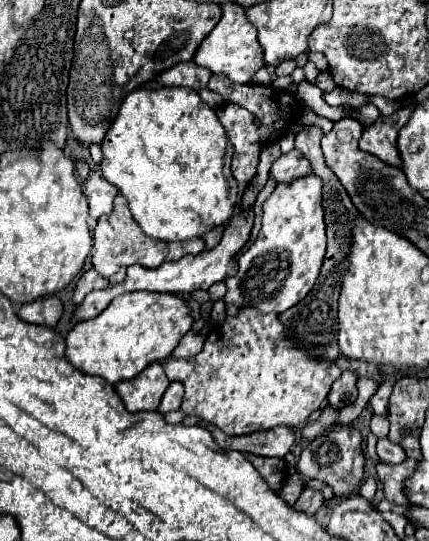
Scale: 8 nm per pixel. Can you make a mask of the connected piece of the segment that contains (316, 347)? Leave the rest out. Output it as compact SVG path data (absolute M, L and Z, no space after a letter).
M307 126L301 130L301 134L297 134L295 138L295 148L311 162L313 174L317 174L323 180L323 210L325 210L325 224L327 224L327 254L325 254L325 262L321 266L321 274L313 286L313 290L309 292L309 296L305 296L305 300L301 300L301 304L289 308L287 312L283 312L279 316L281 324L287 328L289 332L289 342L295 344L295 348L301 348L303 352L307 352L309 356L323 356L323 360L337 360L339 358L339 346L337 346L337 298L341 292L341 282L345 276L345 270L349 266L349 250L351 250L351 240L353 240L353 226L357 222L357 208L353 206L349 194L345 192L345 188L341 186L341 182L337 180L337 176L331 172L331 168L325 164L323 156L321 156L321 140L323 132L315 126Z

